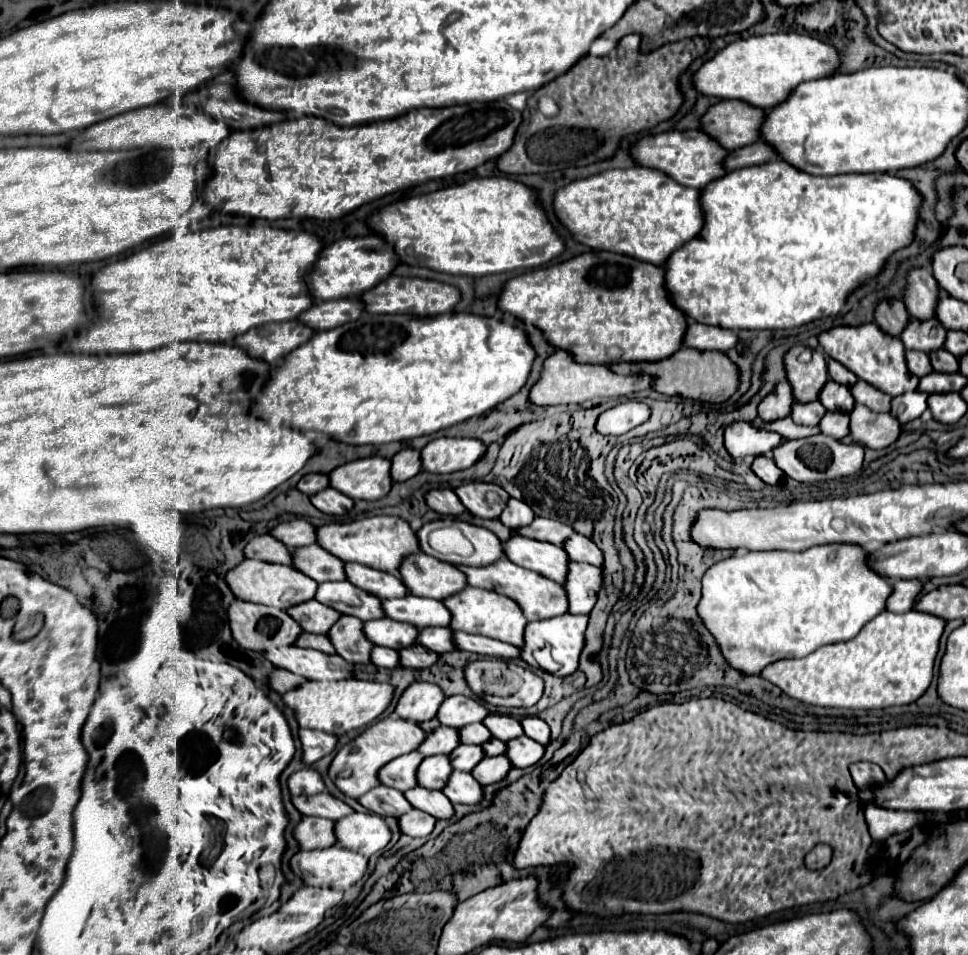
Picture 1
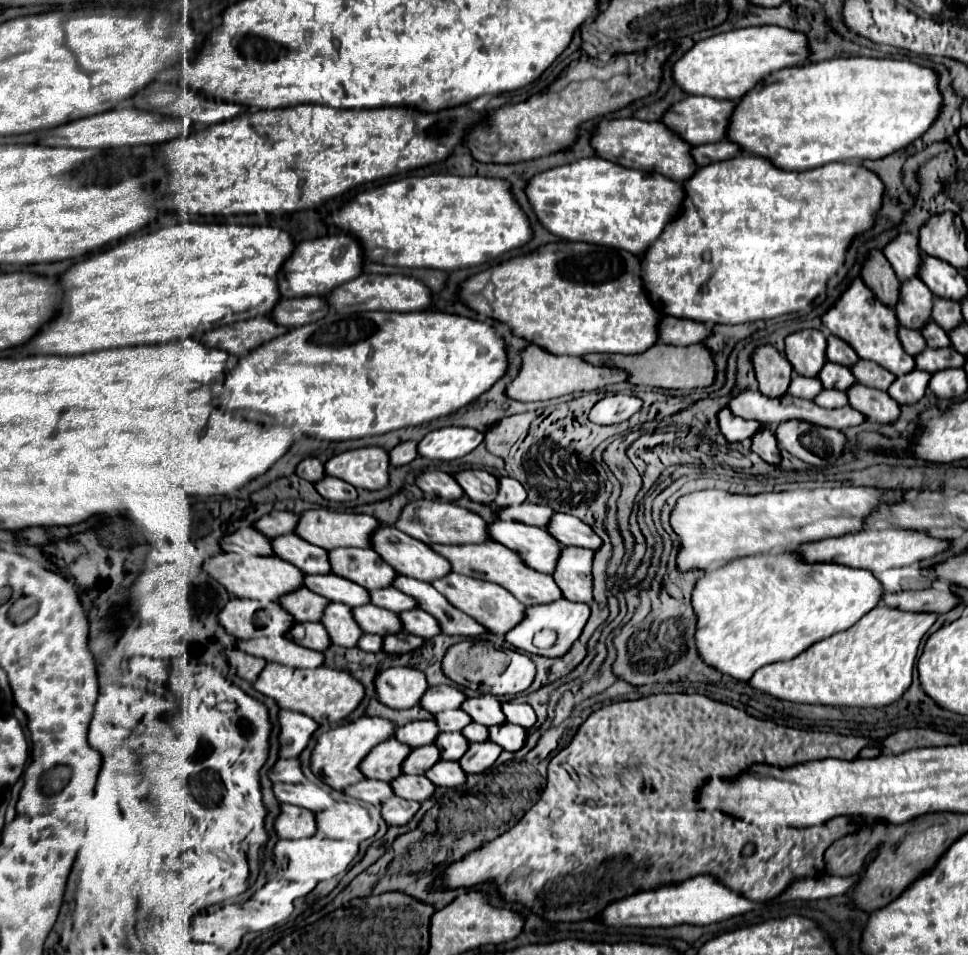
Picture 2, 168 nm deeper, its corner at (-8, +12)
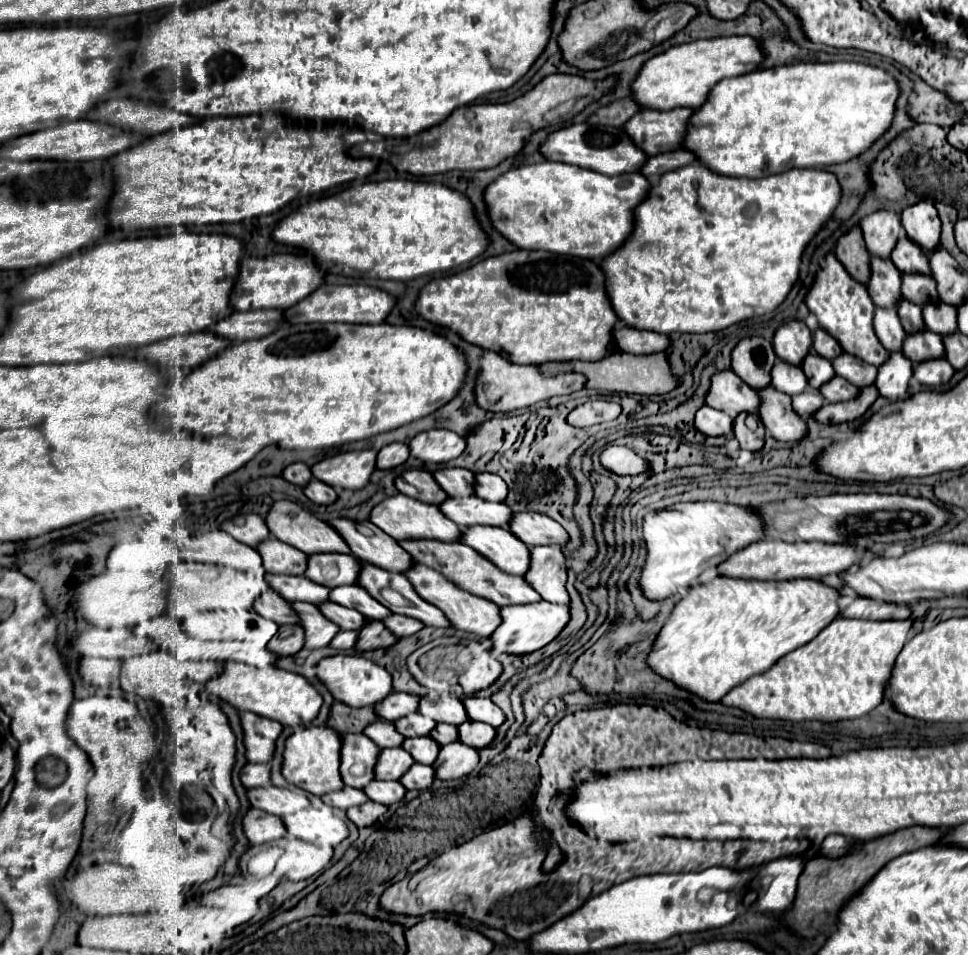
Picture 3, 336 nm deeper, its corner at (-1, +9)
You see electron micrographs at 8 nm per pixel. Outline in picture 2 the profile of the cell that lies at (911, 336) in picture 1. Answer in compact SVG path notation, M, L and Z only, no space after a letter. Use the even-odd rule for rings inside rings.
M920 279L902 283L900 301L896 305L896 317L902 327L920 331L926 323L930 323L932 307L934 307L934 295Z

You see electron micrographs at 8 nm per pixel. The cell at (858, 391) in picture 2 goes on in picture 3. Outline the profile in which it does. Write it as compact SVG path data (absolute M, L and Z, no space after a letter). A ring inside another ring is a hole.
M833 376L827 384L823 384L819 388L819 392L823 394L823 398L827 402L845 402L845 400L851 400L859 394L859 388L853 386L851 382L847 382L845 378L839 378L839 376Z

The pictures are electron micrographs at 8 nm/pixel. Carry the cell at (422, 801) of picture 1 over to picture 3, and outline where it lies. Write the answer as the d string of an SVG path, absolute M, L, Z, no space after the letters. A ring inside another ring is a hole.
M383 780L369 782L363 790L365 790L365 794L367 794L369 800L385 804L385 806L401 802L403 796L405 796L405 792L407 792L399 782L383 782Z

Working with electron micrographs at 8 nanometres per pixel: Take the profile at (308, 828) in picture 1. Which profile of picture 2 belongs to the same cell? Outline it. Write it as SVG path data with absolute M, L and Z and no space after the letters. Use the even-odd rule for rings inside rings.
M282 805L282 815L276 819L276 831L280 839L302 839L316 835L318 825L314 823L314 811L306 811L304 807L294 807L294 805Z

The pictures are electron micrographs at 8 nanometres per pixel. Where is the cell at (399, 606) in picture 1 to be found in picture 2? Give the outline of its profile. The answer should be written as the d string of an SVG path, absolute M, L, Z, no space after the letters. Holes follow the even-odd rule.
M396 587L370 591L370 597L376 607L382 607L382 609L388 609L394 613L402 613L402 611L418 607L416 599L410 599L410 595L402 595L402 591L398 591Z

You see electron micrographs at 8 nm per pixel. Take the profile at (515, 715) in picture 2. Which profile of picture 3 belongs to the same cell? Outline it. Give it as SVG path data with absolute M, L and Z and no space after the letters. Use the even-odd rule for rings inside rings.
M477 696L465 698L465 700L463 700L463 706L465 706L467 716L469 716L471 720L479 720L479 722L491 724L491 726L495 726L495 728L497 728L499 724L503 724L503 720L505 720L503 712L501 712L489 698L477 698Z

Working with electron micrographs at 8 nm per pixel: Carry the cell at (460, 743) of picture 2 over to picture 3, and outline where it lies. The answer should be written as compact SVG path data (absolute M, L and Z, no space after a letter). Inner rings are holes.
M421 736L421 738L407 738L401 746L403 750L411 752L411 756L415 758L415 762L419 764L433 764L437 754L439 754L439 744L435 740L431 740L429 736Z

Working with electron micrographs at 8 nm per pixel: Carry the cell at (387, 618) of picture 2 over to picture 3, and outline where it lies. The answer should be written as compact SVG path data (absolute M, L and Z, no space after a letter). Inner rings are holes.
M321 602L319 610L323 610L323 616L331 622L335 622L337 626L341 626L341 630L361 630L365 626L365 618L363 614L359 614L357 610L339 606L335 602Z

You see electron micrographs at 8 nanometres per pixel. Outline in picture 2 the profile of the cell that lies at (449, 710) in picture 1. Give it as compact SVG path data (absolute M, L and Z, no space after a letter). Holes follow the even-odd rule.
M438 685L438 687L430 687L426 691L426 695L420 701L420 707L424 707L430 713L442 713L448 709L460 709L466 699L468 699L468 695L456 687Z

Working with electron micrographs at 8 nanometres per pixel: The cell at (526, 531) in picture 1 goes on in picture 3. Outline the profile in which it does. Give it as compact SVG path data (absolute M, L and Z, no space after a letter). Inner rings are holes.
M477 496L471 498L445 498L439 504L443 516L455 522L459 528L469 528L475 524L481 526L499 526L507 528L511 520L511 508L505 504L485 502Z

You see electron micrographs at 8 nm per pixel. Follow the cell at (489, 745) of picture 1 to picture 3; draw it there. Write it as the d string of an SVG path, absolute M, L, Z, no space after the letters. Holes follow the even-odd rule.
M437 724L437 726L429 732L429 736L435 738L435 742L441 742L441 744L449 744L449 742L457 740L455 726L451 726L451 724Z

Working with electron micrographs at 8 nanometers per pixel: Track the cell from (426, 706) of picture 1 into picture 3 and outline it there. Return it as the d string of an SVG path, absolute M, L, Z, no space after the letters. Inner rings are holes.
M329 656L319 660L315 666L315 676L321 680L321 684L333 694L335 700L347 704L347 706L373 706L375 702L383 700L393 688L391 688L391 676L387 670L377 666L375 662L363 658L363 656Z

